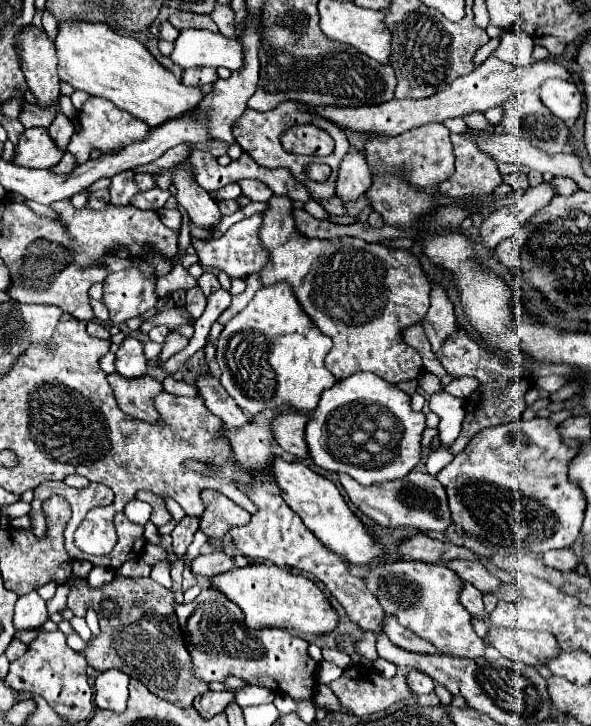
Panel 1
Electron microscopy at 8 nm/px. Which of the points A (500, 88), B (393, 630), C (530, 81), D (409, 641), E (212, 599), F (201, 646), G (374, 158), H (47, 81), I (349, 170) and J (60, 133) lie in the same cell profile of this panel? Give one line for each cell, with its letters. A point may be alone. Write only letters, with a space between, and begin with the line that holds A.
A C
B D
E F
G
H
I
J

